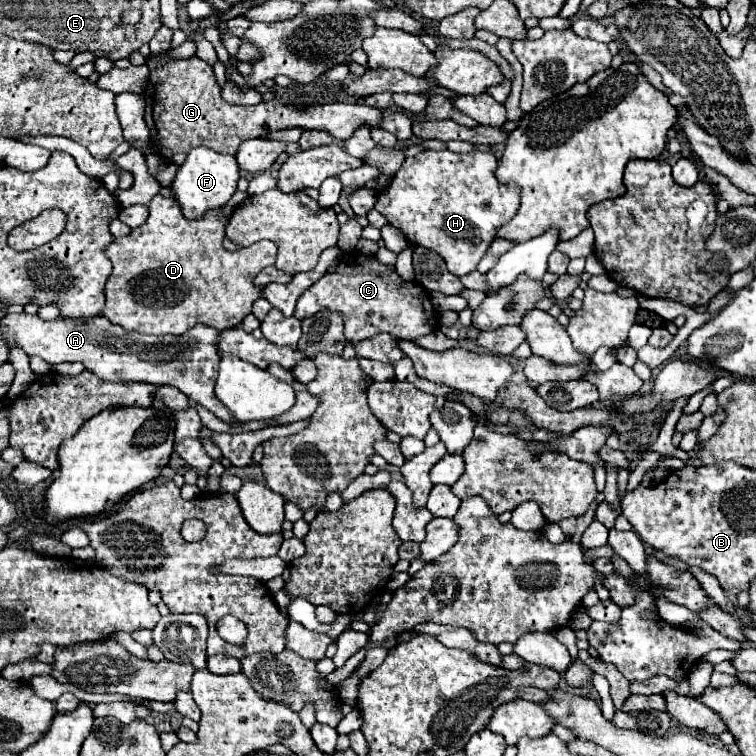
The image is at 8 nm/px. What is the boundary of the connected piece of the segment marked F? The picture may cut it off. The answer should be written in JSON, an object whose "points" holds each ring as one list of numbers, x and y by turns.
{"points":[[194,147,188,153,186,163,178,167,172,189,174,189,176,201,182,207,184,217,186,219,198,219,208,209,224,207,228,203,228,199,234,195,238,179,240,179,240,169,238,169,236,159,232,155,220,155,218,151,208,149,208,147]]}

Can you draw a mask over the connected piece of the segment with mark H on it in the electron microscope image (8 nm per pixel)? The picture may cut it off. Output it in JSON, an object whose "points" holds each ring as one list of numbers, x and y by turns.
{"points":[[424,151,416,157,408,157,394,179,378,193,376,211,380,211,390,225,400,229,412,245,422,245,436,251,448,265,448,271,462,277,476,269,496,231,508,223,520,207,520,189,516,185,504,185,496,181,498,159,490,151,452,153,452,151]]}

